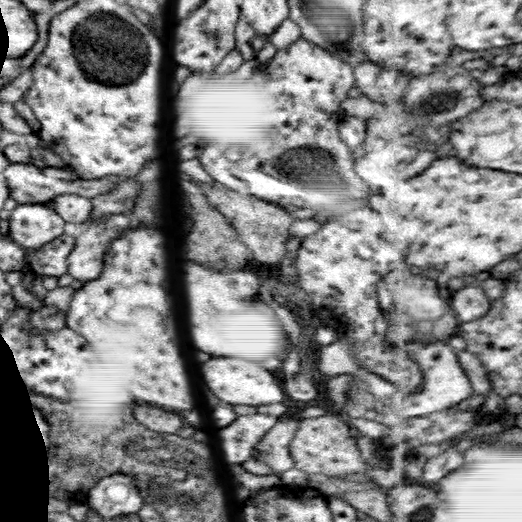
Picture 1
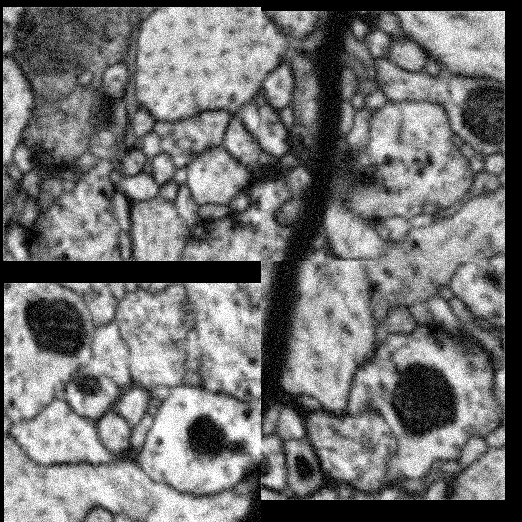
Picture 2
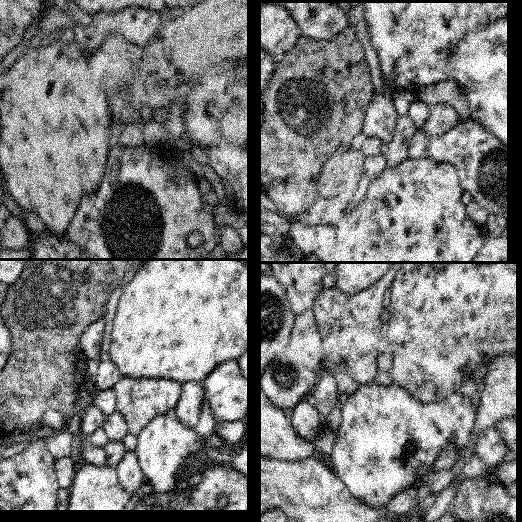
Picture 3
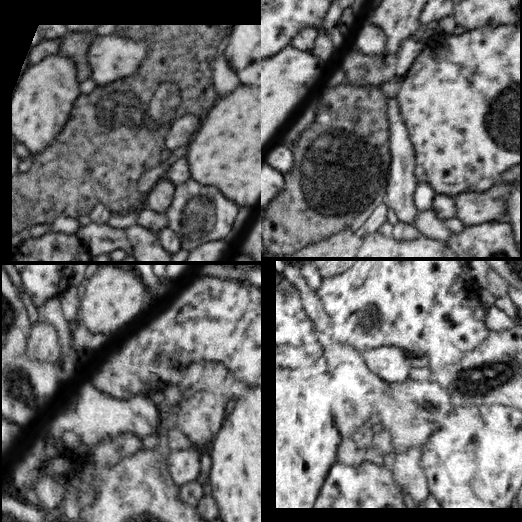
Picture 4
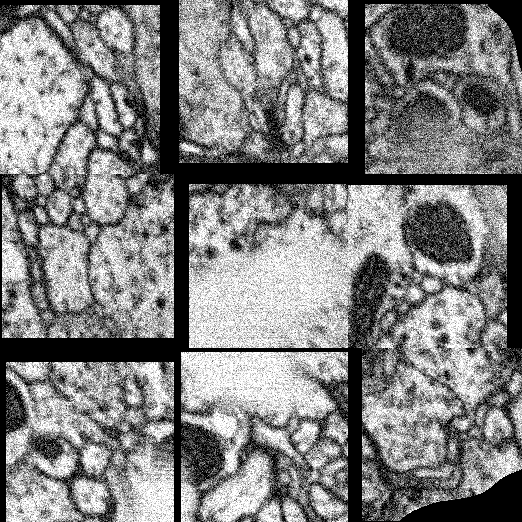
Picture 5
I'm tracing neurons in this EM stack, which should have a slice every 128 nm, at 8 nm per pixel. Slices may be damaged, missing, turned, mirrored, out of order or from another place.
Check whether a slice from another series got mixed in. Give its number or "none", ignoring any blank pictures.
none

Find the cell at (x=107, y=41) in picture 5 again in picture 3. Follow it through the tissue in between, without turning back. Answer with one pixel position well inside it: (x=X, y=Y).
(x=274, y=29)

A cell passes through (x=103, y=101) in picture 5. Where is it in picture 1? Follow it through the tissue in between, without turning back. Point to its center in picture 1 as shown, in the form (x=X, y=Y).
(x=207, y=308)

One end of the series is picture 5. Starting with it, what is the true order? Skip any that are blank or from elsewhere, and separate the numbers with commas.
5, 2, 3, 4, 1

